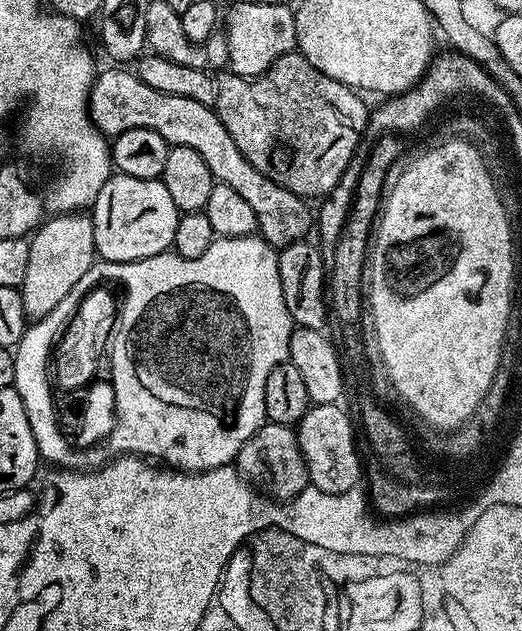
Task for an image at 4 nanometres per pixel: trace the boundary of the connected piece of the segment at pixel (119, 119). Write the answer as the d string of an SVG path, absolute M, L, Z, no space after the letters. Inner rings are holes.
M108 67L112 68L106 69L101 76L99 73L93 79L92 93L88 96L88 114L96 123L96 129L103 132L105 137L115 138L126 130L149 128L154 130L154 134L162 134L162 138L166 138L169 146L174 144L190 146L194 150L198 150L198 154L202 154L206 166L210 166L210 174L215 183L230 186L234 190L238 190L238 194L242 194L242 198L246 198L250 210L254 210L259 235L263 236L269 244L273 246L292 244L295 240L303 240L309 235L308 232L314 224L314 216L308 213L308 208L304 205L307 204L305 197L286 190L278 182L266 178L266 174L262 174L262 170L250 166L250 162L246 162L246 154L242 154L242 150L238 150L238 146L234 143L234 138L230 138L230 130L226 130L226 126L222 126L215 107L202 102L194 102L194 98L186 98L178 94L162 94L162 90L154 90L154 86L146 86L146 82L142 82L135 71L129 70L127 67Z

